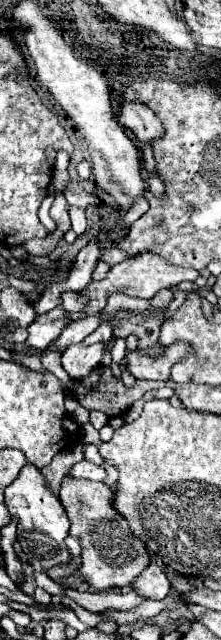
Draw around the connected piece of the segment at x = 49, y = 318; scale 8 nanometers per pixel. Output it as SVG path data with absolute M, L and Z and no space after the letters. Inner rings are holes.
M55 307L43 315L37 315L35 321L29 325L29 339L25 341L25 345L35 347L35 349L47 349L51 345L53 339L57 339L61 335L61 331L65 327L69 327L69 323L73 321L69 317L71 313L63 307Z

